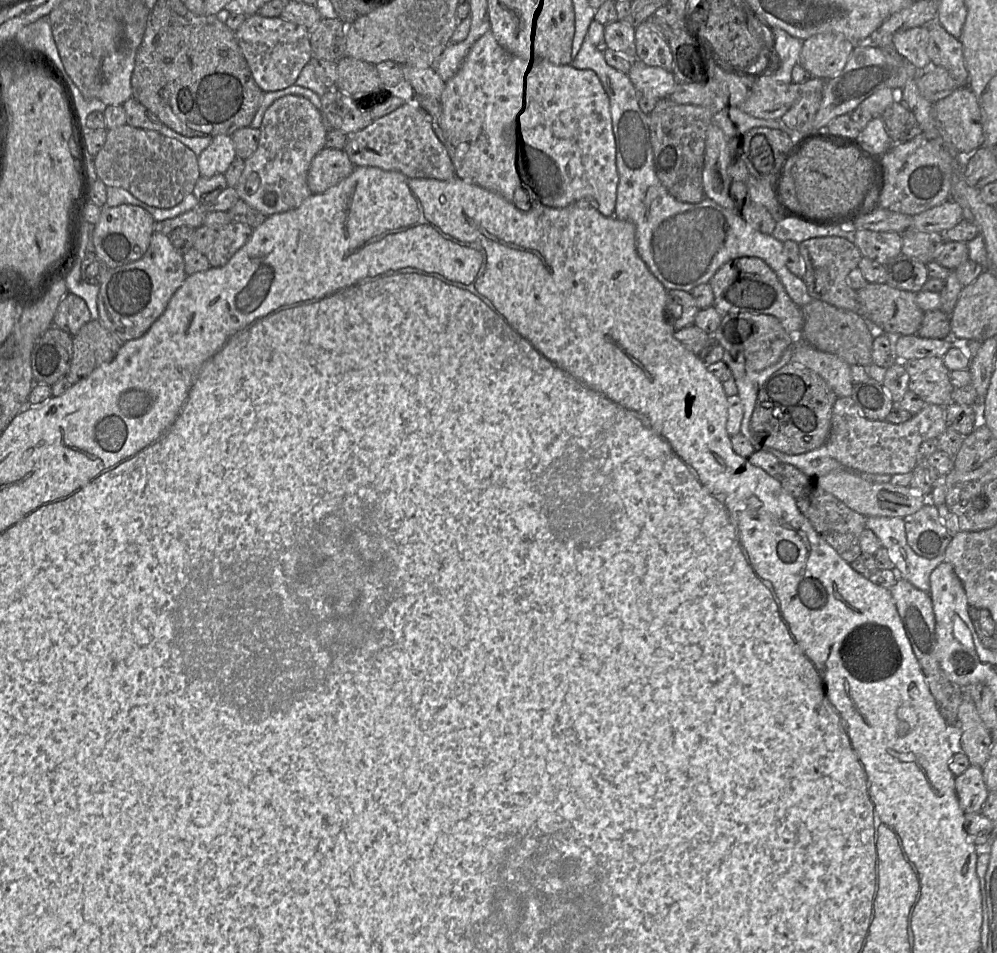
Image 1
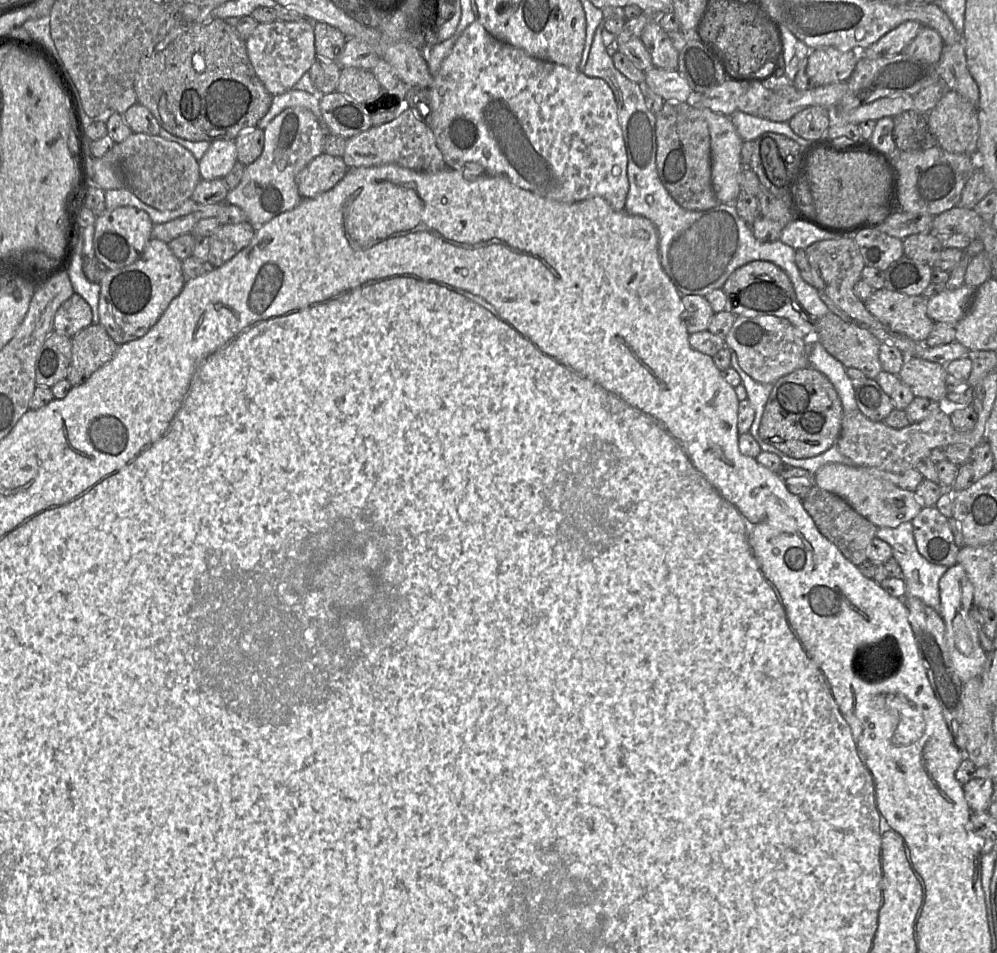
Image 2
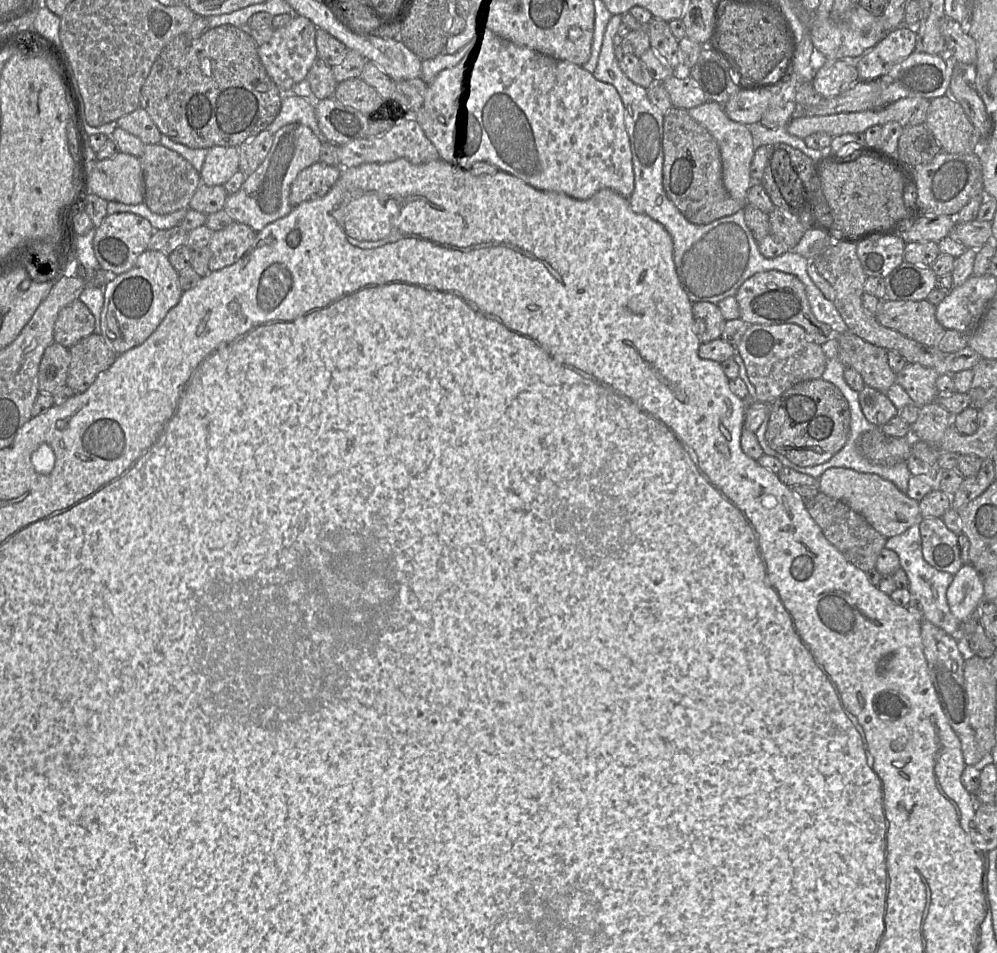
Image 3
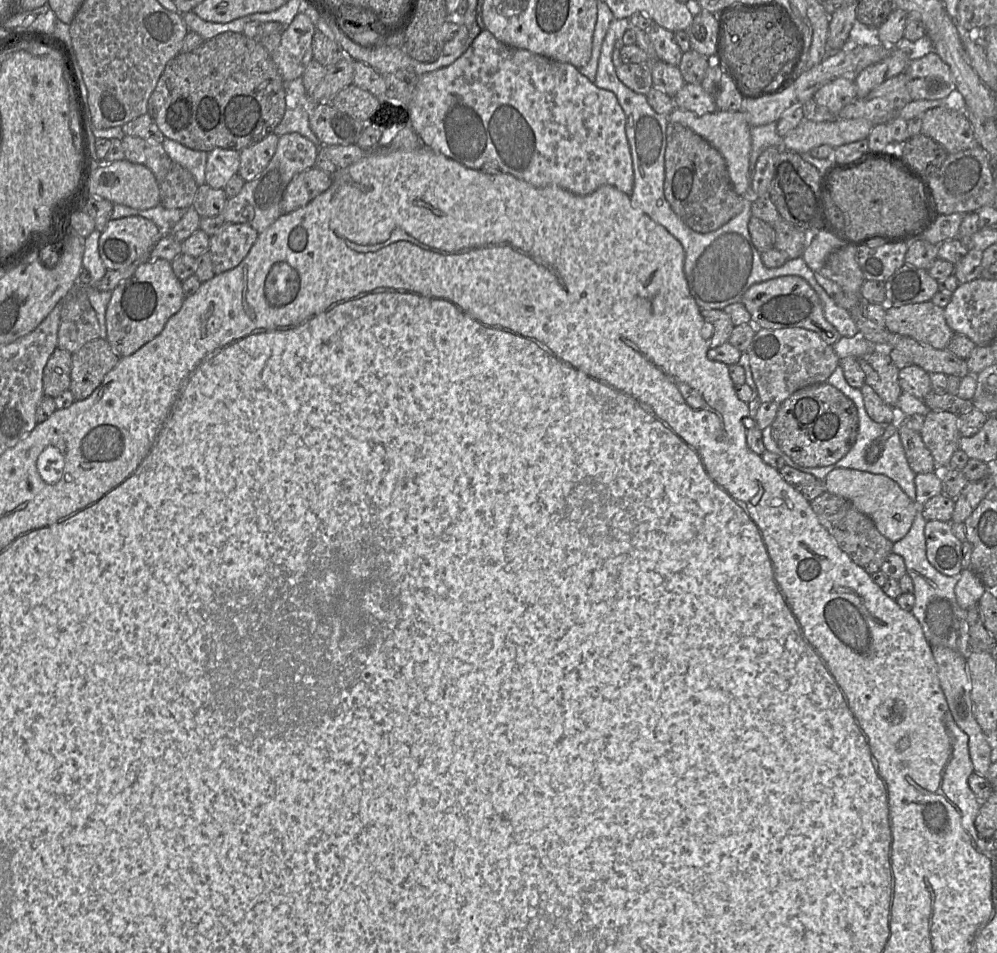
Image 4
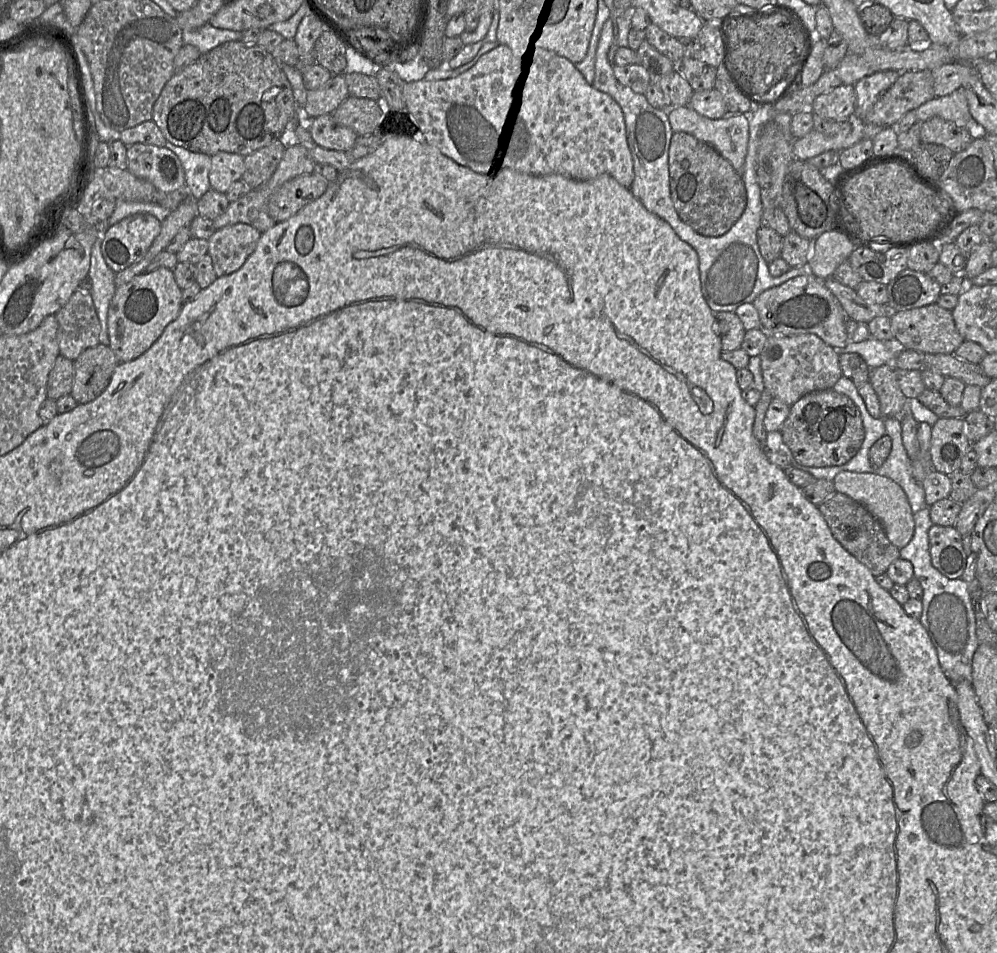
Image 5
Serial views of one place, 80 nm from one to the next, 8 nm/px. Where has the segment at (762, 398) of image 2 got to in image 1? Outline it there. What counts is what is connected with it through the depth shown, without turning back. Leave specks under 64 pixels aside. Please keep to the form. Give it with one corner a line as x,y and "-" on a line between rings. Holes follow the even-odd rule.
791,347
783,353
778,362
761,371
746,368
745,365
738,363
726,350
724,351
722,360
732,372
738,388
738,396
743,405
740,434
748,439
754,449
763,452
776,452
776,449
764,446
757,441
751,433
750,421
760,387
775,371
791,362

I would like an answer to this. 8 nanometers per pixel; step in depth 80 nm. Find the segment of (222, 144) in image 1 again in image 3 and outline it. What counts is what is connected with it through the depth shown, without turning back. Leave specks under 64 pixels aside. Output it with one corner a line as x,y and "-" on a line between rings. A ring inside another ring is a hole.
214,146
208,149
202,170
202,184
223,185
239,170
240,156
237,147

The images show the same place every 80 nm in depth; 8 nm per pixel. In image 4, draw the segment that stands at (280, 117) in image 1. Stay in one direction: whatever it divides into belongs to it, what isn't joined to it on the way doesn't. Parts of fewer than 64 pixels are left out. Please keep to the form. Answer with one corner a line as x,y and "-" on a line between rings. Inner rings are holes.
299,133
280,136
269,164
253,180
246,182
236,196
227,200
221,218
226,224
244,223
258,233
263,232
282,215
280,203
289,182
297,174
315,166
318,151
317,145

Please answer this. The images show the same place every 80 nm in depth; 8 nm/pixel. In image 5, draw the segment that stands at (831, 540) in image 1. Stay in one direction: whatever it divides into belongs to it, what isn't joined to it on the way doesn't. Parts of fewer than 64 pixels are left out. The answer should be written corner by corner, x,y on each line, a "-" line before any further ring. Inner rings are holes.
838,492
817,507
835,539
859,562
864,564
874,577
886,573
891,563
900,558
900,549
889,541
882,524
864,505

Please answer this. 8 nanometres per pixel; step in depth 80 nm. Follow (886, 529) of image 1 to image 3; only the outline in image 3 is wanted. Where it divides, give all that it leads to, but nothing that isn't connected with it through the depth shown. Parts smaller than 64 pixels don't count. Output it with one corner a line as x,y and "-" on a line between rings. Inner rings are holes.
919,523
913,524
904,533
887,538
888,549
897,553
900,567
904,569
909,580
911,602
908,606
920,620
927,620
939,627
956,641
964,637
963,624
951,613
947,603
946,592
953,581
953,575
937,570
925,561
922,554

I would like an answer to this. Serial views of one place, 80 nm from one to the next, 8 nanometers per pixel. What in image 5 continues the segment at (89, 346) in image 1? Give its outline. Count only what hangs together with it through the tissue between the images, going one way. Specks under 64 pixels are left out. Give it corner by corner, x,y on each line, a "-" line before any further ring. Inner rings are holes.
98,344
87,348
74,361
74,379
70,395
78,404
93,401
108,386
118,363
109,346

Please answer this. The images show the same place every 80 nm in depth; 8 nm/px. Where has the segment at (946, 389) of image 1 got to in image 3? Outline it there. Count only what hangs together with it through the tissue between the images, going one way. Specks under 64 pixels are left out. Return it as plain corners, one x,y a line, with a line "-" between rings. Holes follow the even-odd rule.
907,363
897,373
896,382
904,388
917,407
932,403
939,396
936,380
940,374
936,369
918,363

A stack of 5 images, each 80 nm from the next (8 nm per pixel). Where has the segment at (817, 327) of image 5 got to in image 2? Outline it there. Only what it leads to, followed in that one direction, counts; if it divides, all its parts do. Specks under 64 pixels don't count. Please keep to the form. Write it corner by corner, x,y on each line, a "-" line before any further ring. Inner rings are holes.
752,261
736,269
722,287
726,295
726,310
735,316
775,316
787,319
808,341
815,339
814,318
802,308
797,300
792,282
778,266
767,261

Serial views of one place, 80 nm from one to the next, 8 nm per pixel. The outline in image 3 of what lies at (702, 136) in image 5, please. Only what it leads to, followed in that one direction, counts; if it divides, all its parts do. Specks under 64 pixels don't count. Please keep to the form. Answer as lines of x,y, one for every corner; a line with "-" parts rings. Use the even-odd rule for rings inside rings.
707,101
687,111
693,120
708,130
719,147
725,189
732,198
746,201
746,195
751,186
750,169
754,157
754,143
747,125
730,119
723,105
713,101

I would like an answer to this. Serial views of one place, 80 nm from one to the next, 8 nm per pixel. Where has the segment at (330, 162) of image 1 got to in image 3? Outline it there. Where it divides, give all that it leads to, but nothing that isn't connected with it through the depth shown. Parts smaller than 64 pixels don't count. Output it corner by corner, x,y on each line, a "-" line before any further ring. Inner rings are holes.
318,161
302,170
291,185
289,199
292,207
323,197
340,177
341,169

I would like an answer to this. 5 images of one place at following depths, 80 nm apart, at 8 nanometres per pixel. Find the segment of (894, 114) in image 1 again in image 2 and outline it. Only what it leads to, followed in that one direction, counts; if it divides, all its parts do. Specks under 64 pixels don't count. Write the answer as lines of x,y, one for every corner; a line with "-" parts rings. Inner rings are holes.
914,109
893,117
893,122
893,138
898,150
924,150
937,144
929,129
927,117

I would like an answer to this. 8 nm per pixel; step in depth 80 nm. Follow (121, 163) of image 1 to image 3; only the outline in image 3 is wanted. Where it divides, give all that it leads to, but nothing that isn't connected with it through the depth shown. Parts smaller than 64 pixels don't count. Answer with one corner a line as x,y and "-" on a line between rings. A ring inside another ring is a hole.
145,144
143,154
138,157
145,183
144,203
157,214
170,214
189,208
190,201
201,185
200,173
177,152
159,144

